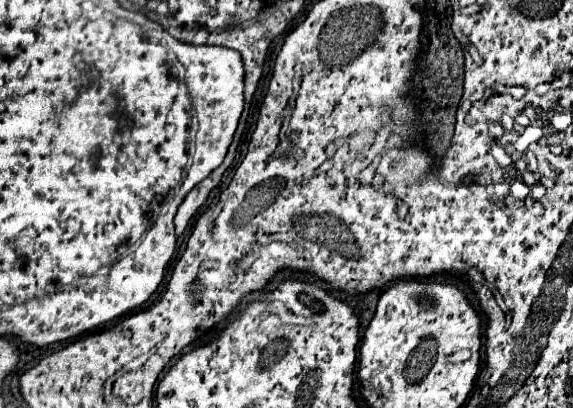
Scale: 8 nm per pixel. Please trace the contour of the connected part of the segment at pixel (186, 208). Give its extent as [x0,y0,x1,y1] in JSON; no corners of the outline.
[175,156,231,236]

